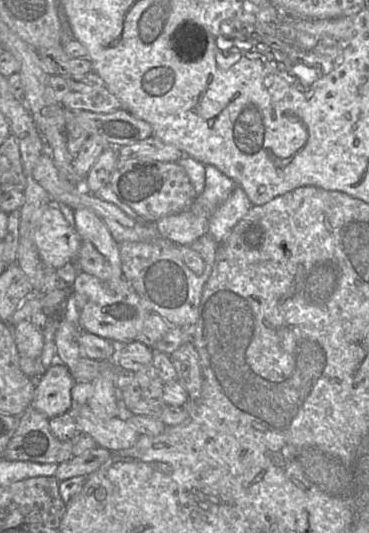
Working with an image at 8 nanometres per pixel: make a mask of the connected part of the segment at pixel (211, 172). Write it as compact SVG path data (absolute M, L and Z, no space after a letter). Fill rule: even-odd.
M205 165L205 186L197 195L191 208L183 213L165 216L156 222L150 222L160 237L178 245L190 245L202 235L208 233L209 220L214 210L221 205L235 188L235 182L212 165Z

